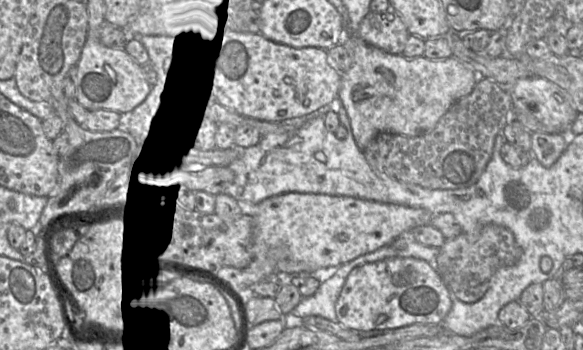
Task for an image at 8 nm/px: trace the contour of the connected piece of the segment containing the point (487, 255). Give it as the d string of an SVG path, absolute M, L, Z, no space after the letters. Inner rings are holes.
M493 223L485 225L478 234L461 233L447 239L439 250L435 270L444 285L460 301L472 304L479 301L489 288L494 272L501 267L515 265L522 257L522 248L516 243L513 233Z

